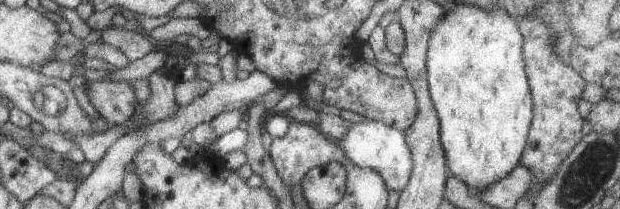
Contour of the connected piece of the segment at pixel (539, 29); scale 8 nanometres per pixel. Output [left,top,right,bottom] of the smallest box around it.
[516,16,587,192]

